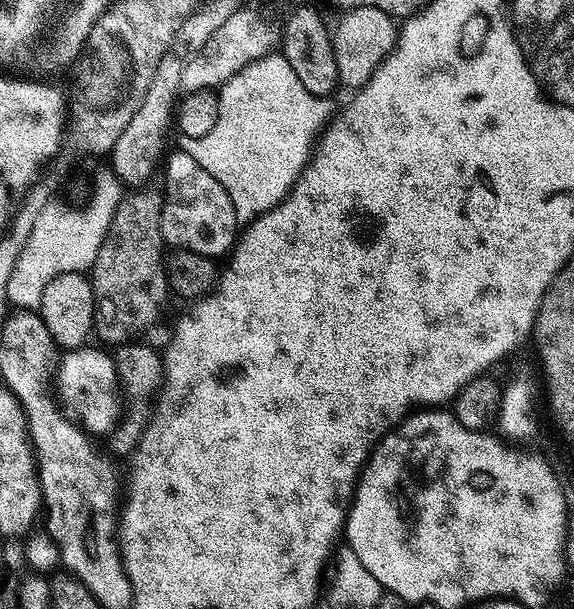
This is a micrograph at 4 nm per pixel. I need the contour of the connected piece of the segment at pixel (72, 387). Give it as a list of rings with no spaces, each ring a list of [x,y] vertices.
[[[86,344],[81,349],[67,350],[61,355],[56,390],[61,401],[73,411],[77,421],[91,435],[113,435],[124,417],[124,411],[122,411],[124,394],[120,389],[113,357],[105,349],[93,350],[91,346]]]

